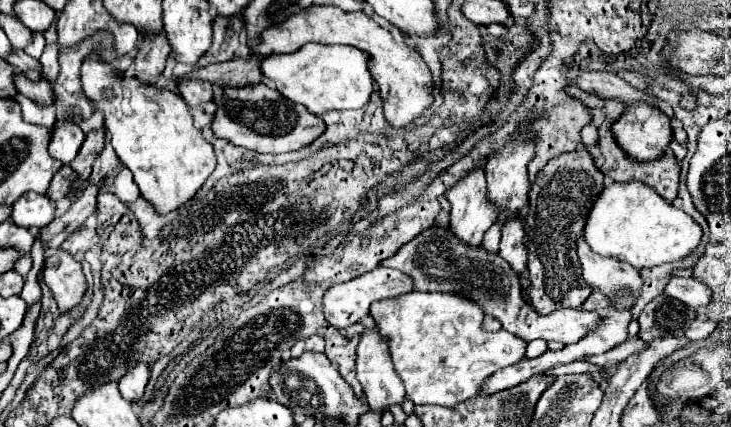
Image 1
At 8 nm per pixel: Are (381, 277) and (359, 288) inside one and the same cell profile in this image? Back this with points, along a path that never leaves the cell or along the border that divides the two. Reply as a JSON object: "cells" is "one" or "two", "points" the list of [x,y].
{"cells":"one","points":[[370,283]]}

